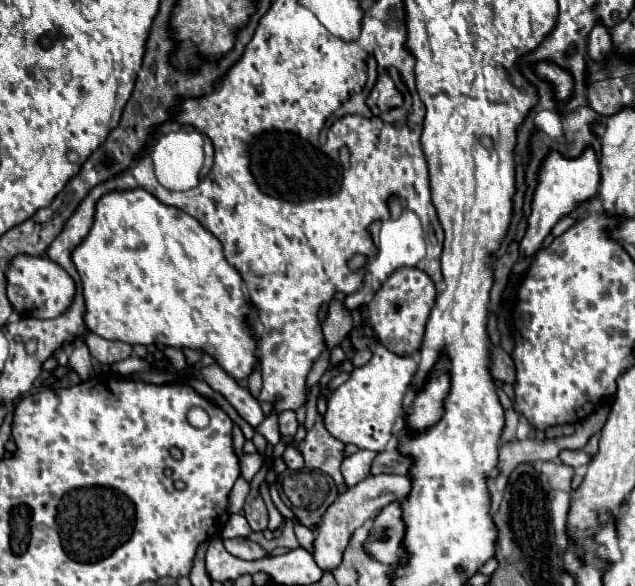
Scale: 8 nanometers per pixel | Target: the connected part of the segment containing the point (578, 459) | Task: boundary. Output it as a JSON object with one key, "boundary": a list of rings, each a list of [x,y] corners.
{"boundary":[[[563,450],[563,452],[559,454],[559,460],[561,460],[563,464],[567,464],[567,466],[577,468],[577,466],[589,464],[591,456],[589,456],[587,452],[583,452],[583,450]]]}

